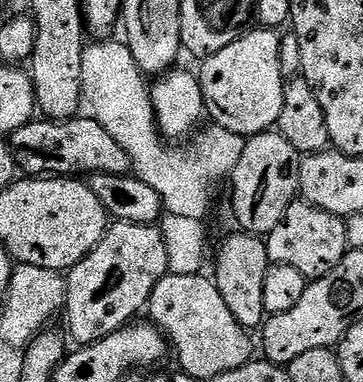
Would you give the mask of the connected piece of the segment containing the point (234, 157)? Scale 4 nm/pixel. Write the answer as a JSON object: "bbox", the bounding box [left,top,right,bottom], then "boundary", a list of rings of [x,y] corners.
{"bbox":[83,39,247,221],"boundary":[[[100,39],[89,42],[83,51],[83,100],[91,107],[96,121],[130,157],[132,172],[142,183],[157,191],[169,216],[204,221],[216,189],[222,179],[229,178],[242,157],[247,138],[225,128],[210,125],[197,132],[182,147],[168,147],[155,125],[155,113],[147,78],[134,60],[125,42]]]}

